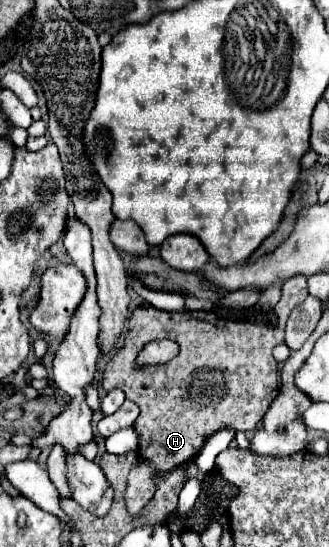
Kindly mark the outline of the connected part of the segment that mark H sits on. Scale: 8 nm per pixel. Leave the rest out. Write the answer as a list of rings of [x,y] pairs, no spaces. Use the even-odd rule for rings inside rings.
[[[289,278],[281,292],[281,300],[273,308],[273,326],[263,322],[229,320],[205,310],[163,312],[149,304],[141,304],[133,310],[125,346],[111,358],[103,372],[103,388],[107,392],[119,386],[125,396],[141,408],[141,414],[133,424],[139,440],[141,462],[129,472],[125,490],[125,508],[133,518],[139,518],[147,502],[153,498],[153,486],[157,486],[153,474],[157,474],[157,470],[173,470],[173,466],[193,460],[205,440],[225,426],[249,432],[261,422],[279,393],[279,364],[272,351],[283,342],[289,312],[309,296],[307,278]],[[163,338],[179,344],[179,354],[173,362],[135,370],[135,356],[143,344]],[[177,404],[181,404],[181,408],[177,408]]]

